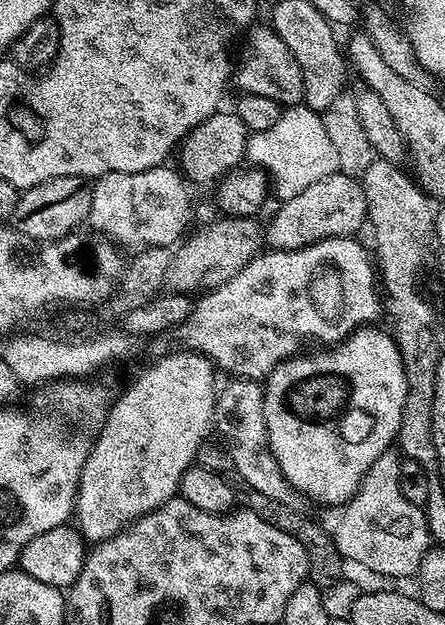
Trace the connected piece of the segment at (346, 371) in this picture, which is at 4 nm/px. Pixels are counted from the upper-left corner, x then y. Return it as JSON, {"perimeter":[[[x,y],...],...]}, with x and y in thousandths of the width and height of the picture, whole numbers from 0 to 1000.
{"perimeter":[[[845,523],[793,526],[771,546],[730,557],[737,558],[730,565],[701,565],[694,571],[683,571],[685,568],[649,571],[645,578],[620,586],[602,598],[589,616],[593,626],[593,675],[602,691],[602,718],[611,723],[613,734],[625,741],[625,747],[647,770],[649,778],[663,787],[667,782],[679,794],[694,795],[697,800],[712,802],[719,808],[755,808],[753,811],[780,808],[784,798],[804,786],[813,766],[831,754],[840,734],[849,734],[849,728],[858,728],[872,718],[883,717],[899,691],[899,672],[903,670],[903,658],[912,645],[912,626],[917,624],[903,568],[899,566],[899,557],[890,552],[890,541],[879,531],[865,530],[861,533],[854,526],[836,525]]]}

